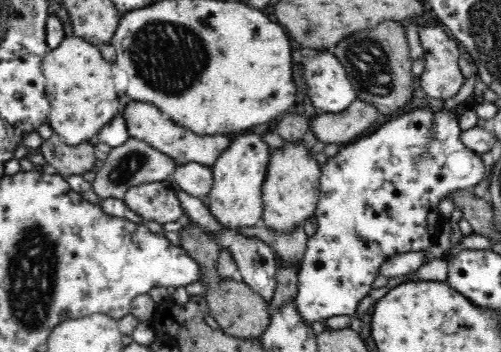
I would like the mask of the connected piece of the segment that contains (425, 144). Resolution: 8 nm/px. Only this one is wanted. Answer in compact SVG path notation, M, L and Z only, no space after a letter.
M414 106L410 112L390 119L371 133L362 135L357 140L342 145L335 157L328 159L327 163L321 165L320 169L320 194L315 209L315 219L317 219L317 229L308 239L306 252L303 261L298 265L298 293L294 302L300 318L307 324L325 322L329 317L335 315L355 315L356 307L365 295L369 294L373 282L378 276L378 267L399 253L409 251L427 251L435 247L436 240L439 239L440 232L443 231L445 215L439 211L439 203L451 195L453 191L470 192L484 177L485 168L481 155L473 151L461 141L461 126L459 126L459 115L453 109L432 110L431 108L417 108Z

